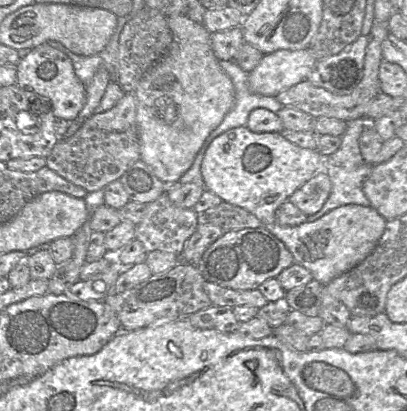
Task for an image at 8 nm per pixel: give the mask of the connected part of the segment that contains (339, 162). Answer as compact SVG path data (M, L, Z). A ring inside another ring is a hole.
M362 117L347 122L347 128L341 136L341 145L338 150L331 155L324 157L323 168L331 181L331 193L324 203L323 207L313 215L307 217L306 222L313 222L324 216L329 211L347 204L357 204L362 206L370 206L363 191L363 183L369 177L373 165L367 164L360 153L359 137L367 128L372 127L374 119Z

